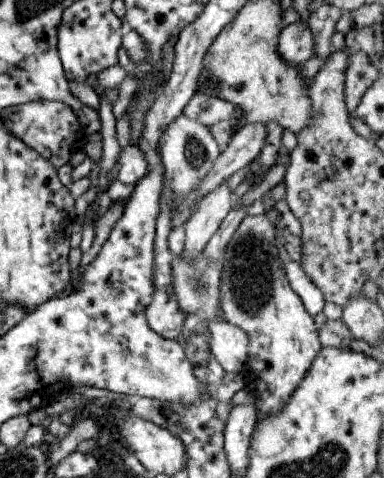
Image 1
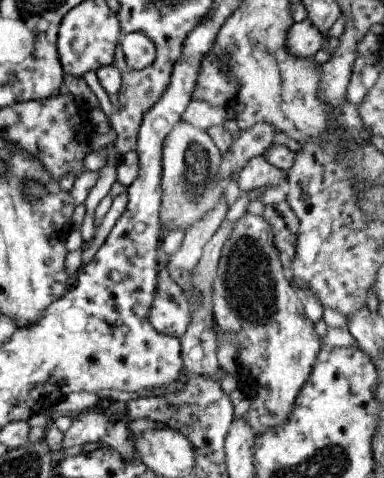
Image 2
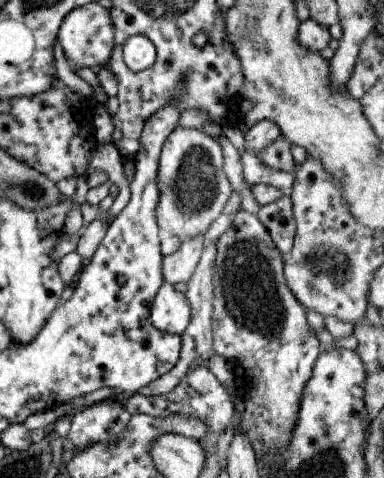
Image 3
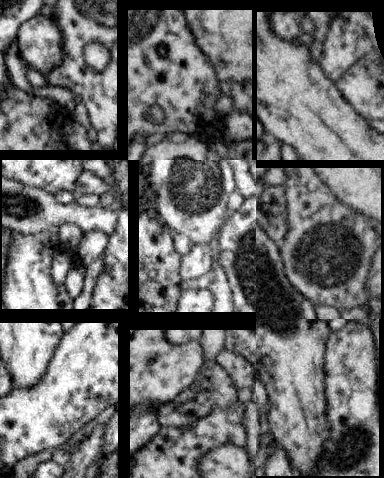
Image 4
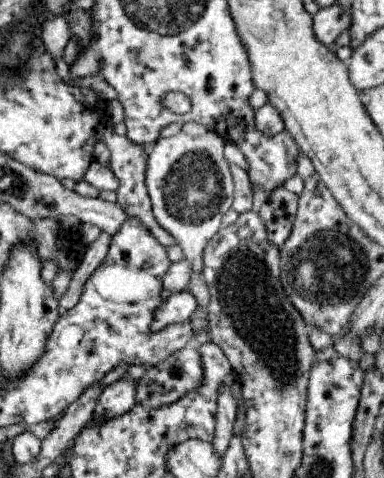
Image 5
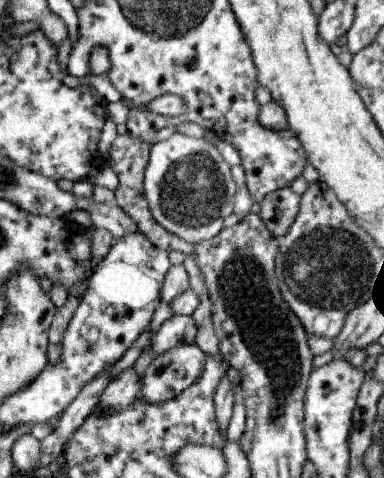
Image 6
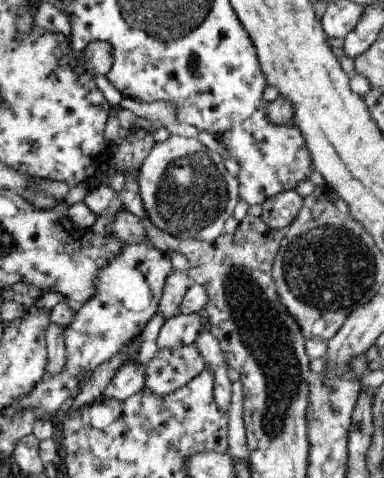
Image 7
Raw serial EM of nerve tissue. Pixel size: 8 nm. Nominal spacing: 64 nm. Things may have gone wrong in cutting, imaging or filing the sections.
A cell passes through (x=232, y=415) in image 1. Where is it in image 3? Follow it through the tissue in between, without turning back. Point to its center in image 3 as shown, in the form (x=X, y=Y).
(x=245, y=475)

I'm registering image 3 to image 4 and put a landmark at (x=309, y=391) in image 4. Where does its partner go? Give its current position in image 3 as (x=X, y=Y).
(x=288, y=411)

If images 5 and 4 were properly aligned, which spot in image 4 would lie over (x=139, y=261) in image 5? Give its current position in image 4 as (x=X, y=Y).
(x=153, y=263)

